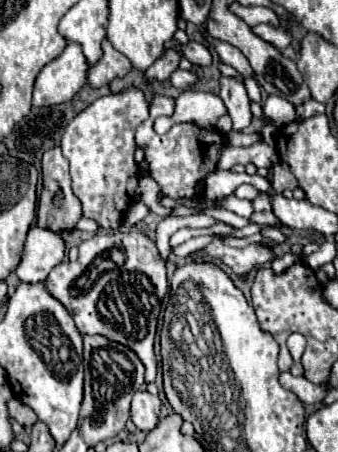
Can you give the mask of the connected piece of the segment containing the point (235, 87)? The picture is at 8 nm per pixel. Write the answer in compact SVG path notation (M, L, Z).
M221 75L219 79L219 97L223 97L223 103L229 109L229 117L232 121L232 130L241 131L251 123L251 111L249 111L249 97L241 81L235 77Z

